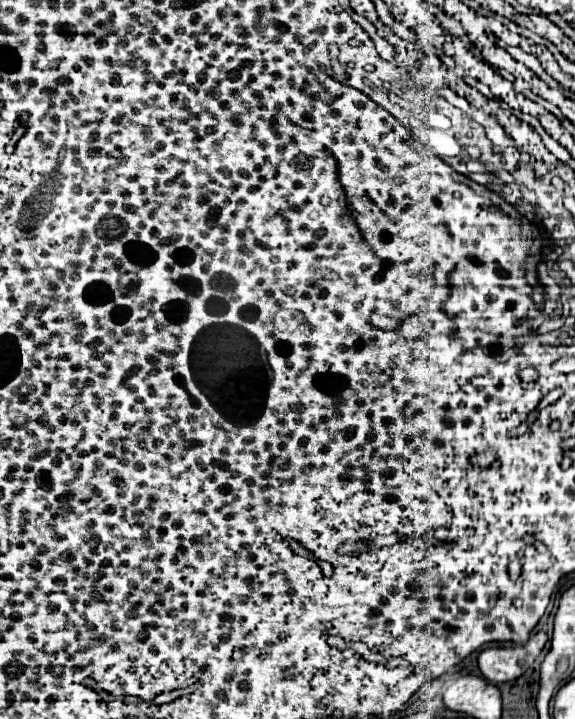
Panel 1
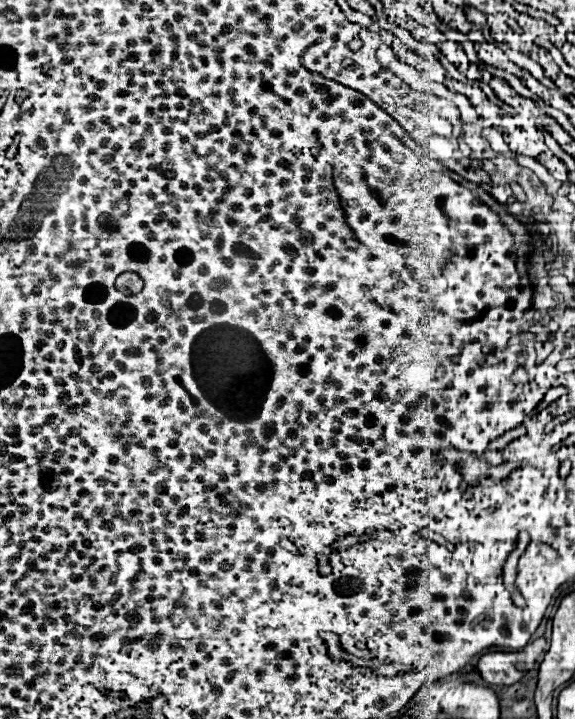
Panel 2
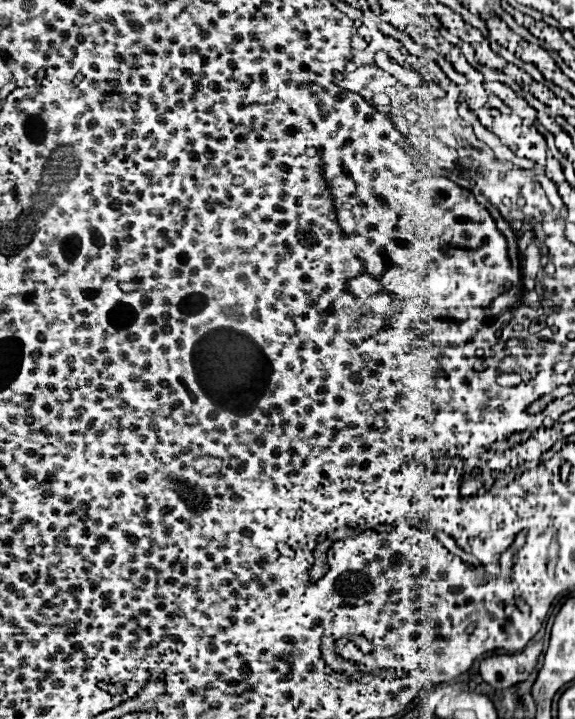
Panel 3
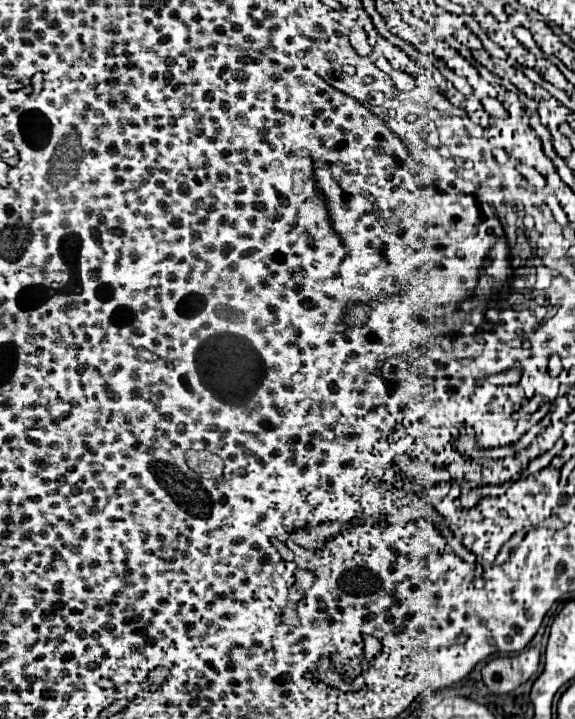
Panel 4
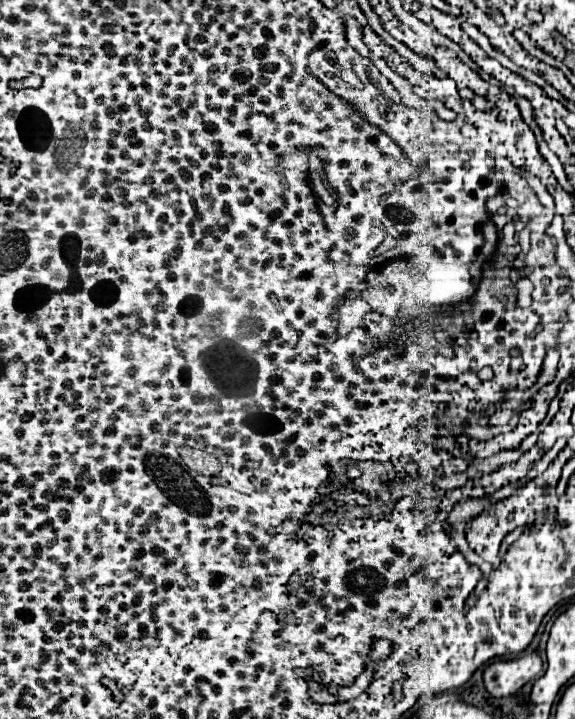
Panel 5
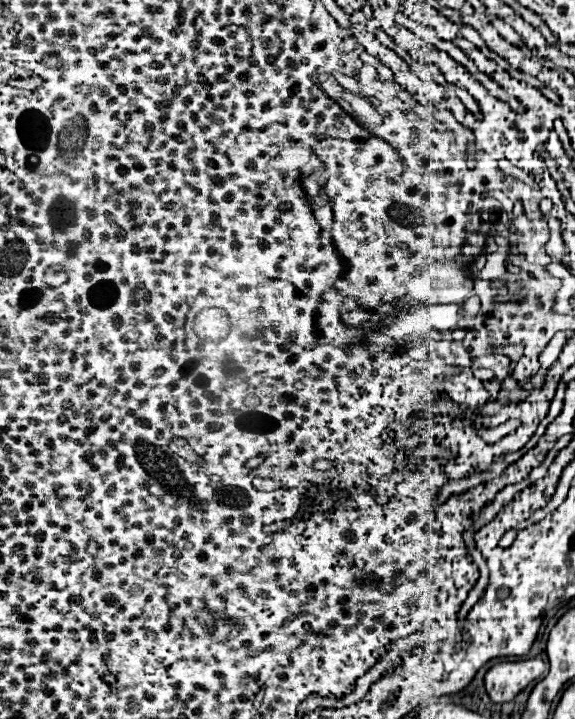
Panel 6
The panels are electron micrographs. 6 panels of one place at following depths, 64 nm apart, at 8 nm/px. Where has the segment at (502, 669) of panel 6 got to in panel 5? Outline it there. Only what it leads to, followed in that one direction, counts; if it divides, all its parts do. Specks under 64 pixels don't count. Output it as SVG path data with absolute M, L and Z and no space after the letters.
M538 654L508 662L496 662L484 670L484 686L492 698L508 698L524 684L534 680L540 672L542 660Z

